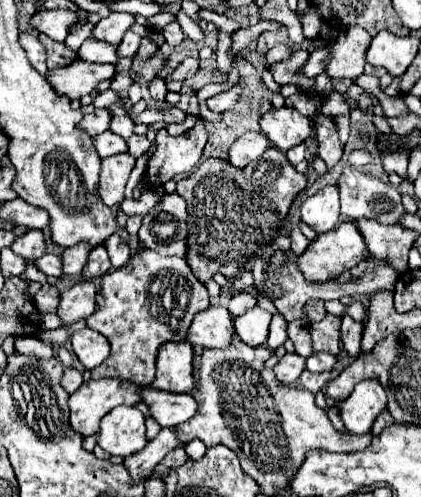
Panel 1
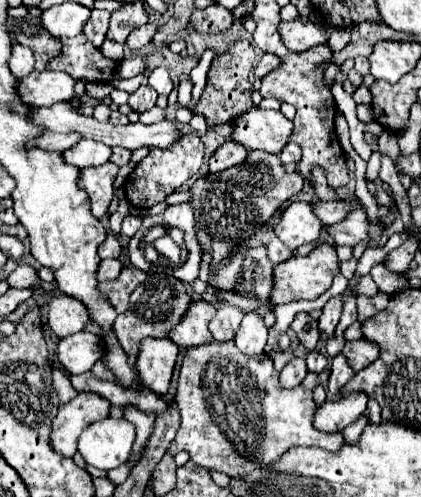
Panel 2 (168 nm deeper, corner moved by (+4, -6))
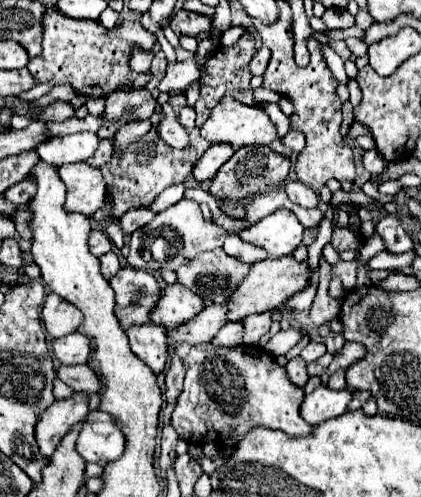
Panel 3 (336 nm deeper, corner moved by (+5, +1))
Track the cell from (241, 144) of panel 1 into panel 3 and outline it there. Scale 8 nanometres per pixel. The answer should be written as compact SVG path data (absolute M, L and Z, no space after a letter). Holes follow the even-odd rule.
M228 143L210 145L194 165L196 181L200 181L200 183L210 181L218 173L218 169L224 165L224 161L228 161L232 155L234 155L234 147Z

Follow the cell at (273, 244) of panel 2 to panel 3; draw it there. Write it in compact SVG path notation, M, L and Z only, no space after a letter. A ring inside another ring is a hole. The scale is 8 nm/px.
M228 235L222 249L224 249L226 253L238 257L238 259L244 261L244 263L256 263L256 261L260 261L260 259L268 259L268 257L270 257L264 247L254 245L254 243L250 243L250 241L244 241L244 239L240 239L238 235Z

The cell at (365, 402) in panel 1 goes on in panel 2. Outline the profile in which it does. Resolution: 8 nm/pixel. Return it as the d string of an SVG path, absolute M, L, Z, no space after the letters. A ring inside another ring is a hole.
M353 392L341 396L339 400L325 400L317 410L313 424L321 432L343 432L343 428L355 422L367 406L367 396L363 392Z

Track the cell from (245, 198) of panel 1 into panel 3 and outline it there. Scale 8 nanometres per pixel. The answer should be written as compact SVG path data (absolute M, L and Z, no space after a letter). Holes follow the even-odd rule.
M260 145L240 147L210 181L210 195L214 195L218 201L228 201L232 197L236 199L252 197L254 193L262 193L284 185L288 173L290 173L290 159L272 151L270 147L260 147Z

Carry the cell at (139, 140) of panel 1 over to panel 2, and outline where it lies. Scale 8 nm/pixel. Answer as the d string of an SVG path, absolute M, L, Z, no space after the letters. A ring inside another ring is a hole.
M113 148L113 154L111 154L109 162L113 162L115 166L125 166L125 164L129 162L131 154L133 154L131 150L123 150L123 148Z

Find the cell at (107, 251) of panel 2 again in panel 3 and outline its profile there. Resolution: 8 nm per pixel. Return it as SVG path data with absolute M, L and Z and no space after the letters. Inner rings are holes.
M94 229L94 231L90 233L88 243L90 243L90 253L96 255L96 257L102 257L104 253L112 251L112 241L110 241L108 235L106 235L104 231L100 231L100 229Z

